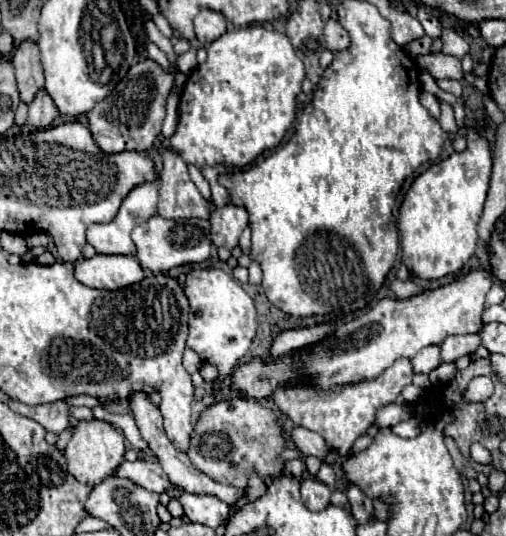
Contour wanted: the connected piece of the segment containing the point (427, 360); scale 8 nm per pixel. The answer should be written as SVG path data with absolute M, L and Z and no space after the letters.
M432 345L432 347L424 347L420 349L414 357L414 373L430 373L432 369L436 369L440 365L440 345Z

